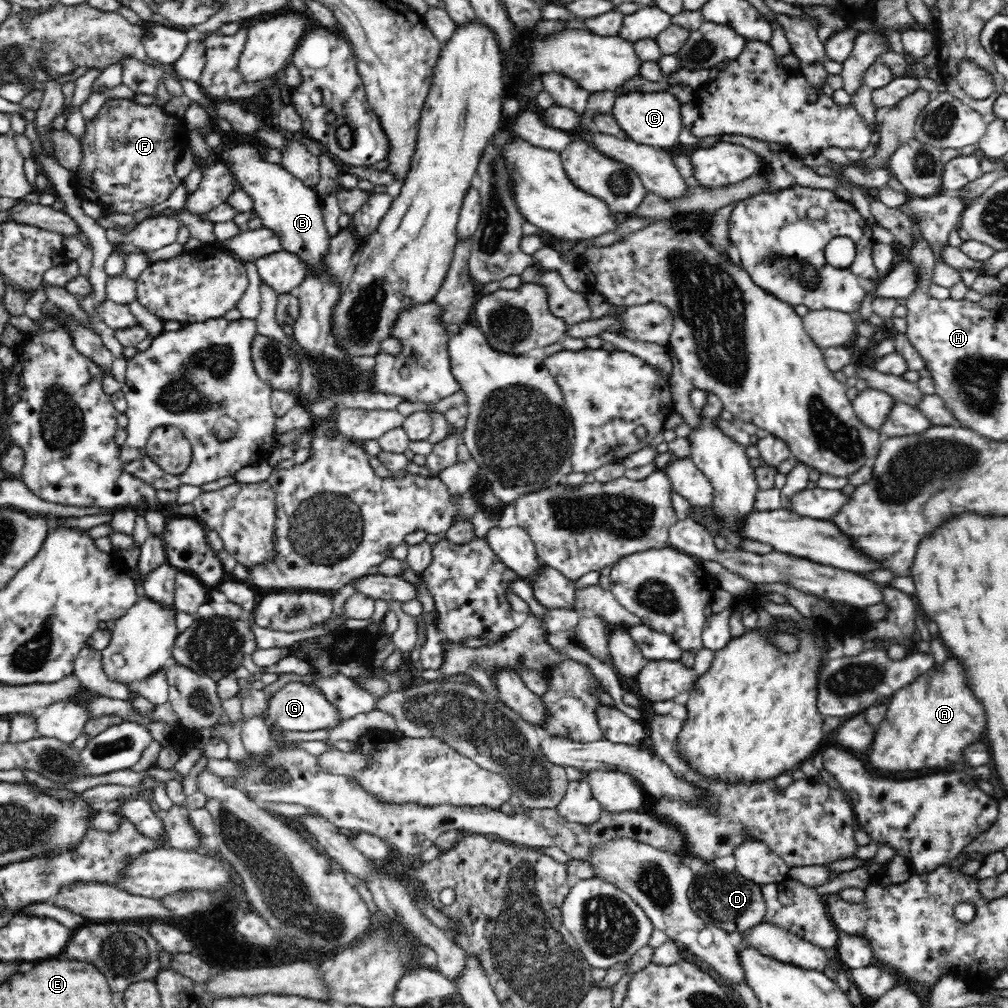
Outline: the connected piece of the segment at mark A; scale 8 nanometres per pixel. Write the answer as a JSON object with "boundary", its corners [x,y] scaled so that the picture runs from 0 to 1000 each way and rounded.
{"boundary":[[[939,653],[936,659],[932,662],[923,664],[920,668],[914,669],[905,679],[891,685],[889,688],[879,697],[880,706],[877,710],[877,714],[868,720],[867,730],[865,730],[865,736],[863,736],[863,748],[859,750],[858,760],[863,762],[865,766],[901,766],[901,764],[915,764],[915,762],[921,762],[919,766],[923,766],[923,762],[937,762],[940,761],[942,756],[955,756],[954,744],[964,738],[964,736],[972,735],[974,728],[976,728],[976,720],[978,720],[978,709],[976,709],[976,703],[972,696],[963,688],[962,683],[958,680],[956,672],[954,672],[954,662],[950,661],[950,656],[946,653]]]}

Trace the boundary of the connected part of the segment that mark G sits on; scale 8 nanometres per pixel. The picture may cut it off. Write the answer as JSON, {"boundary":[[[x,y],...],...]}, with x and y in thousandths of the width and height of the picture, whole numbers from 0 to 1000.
{"boundary":[[[287,677],[279,685],[267,692],[262,710],[267,718],[277,724],[292,726],[312,726],[312,724],[323,724],[333,722],[343,712],[337,710],[335,701],[326,696],[318,687],[310,685],[310,681],[302,677]]]}

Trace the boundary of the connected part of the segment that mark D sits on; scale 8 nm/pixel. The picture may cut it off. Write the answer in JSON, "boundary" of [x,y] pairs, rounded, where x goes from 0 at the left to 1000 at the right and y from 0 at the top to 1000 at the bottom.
{"boundary":[[[704,860],[698,862],[698,865],[690,867],[686,874],[686,878],[682,883],[687,903],[694,909],[696,913],[703,913],[710,917],[714,922],[723,925],[735,927],[738,924],[743,924],[745,921],[759,915],[759,907],[761,899],[755,884],[755,878],[746,873],[738,871],[730,864],[704,863]]]}

